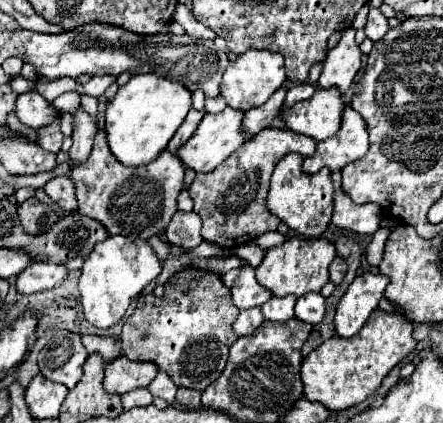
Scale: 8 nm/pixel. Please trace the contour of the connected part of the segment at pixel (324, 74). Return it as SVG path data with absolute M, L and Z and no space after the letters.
M347 29L343 31L343 37L337 43L337 47L333 47L327 53L317 85L321 89L337 87L341 93L345 93L351 87L359 69L361 69L361 51L355 43L355 31Z

